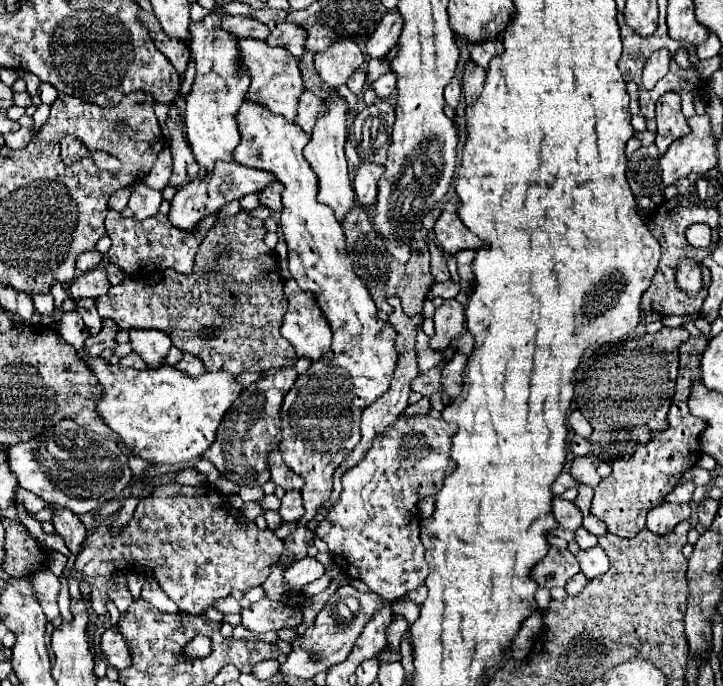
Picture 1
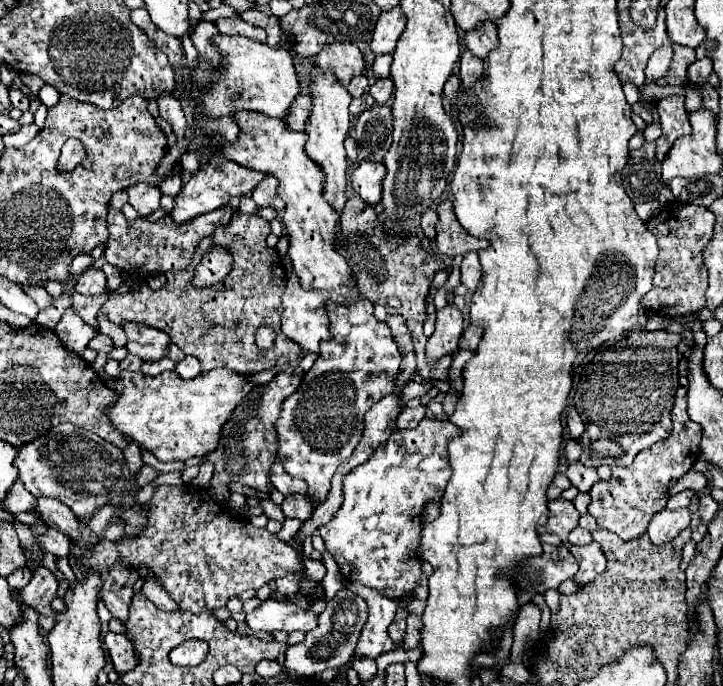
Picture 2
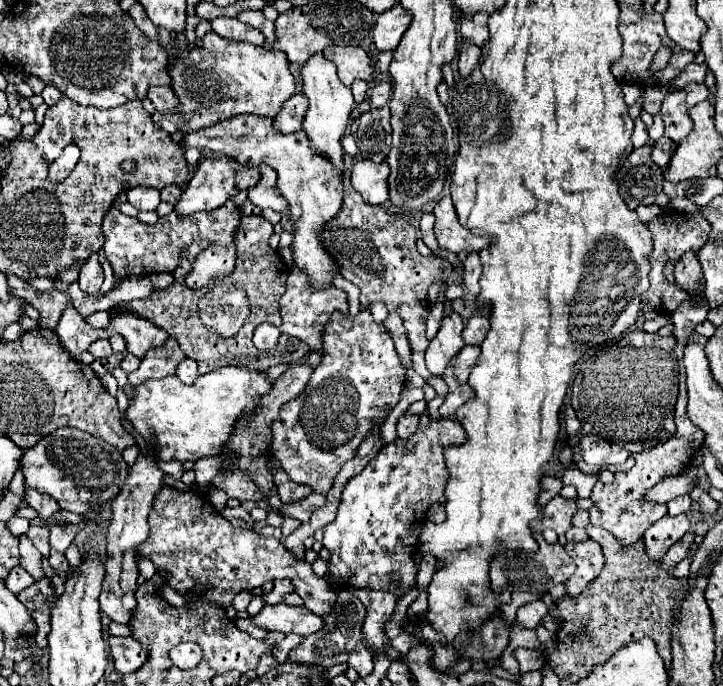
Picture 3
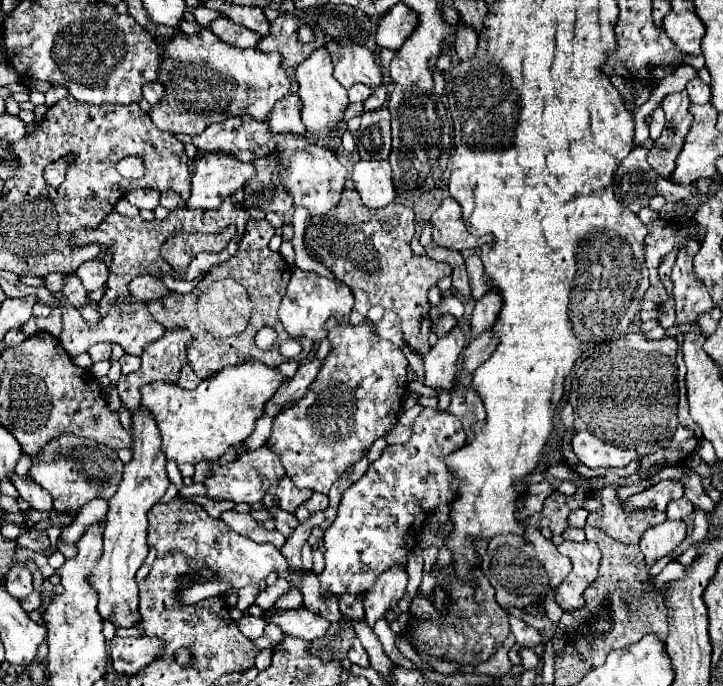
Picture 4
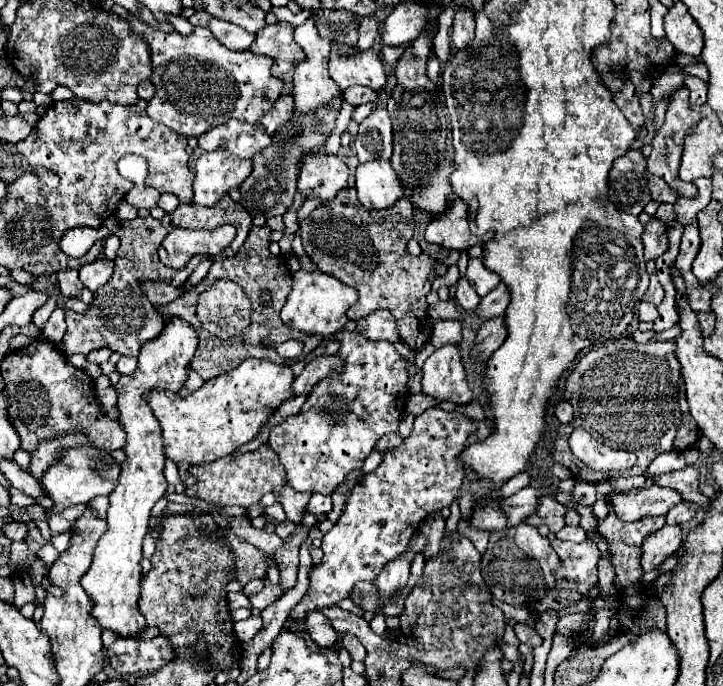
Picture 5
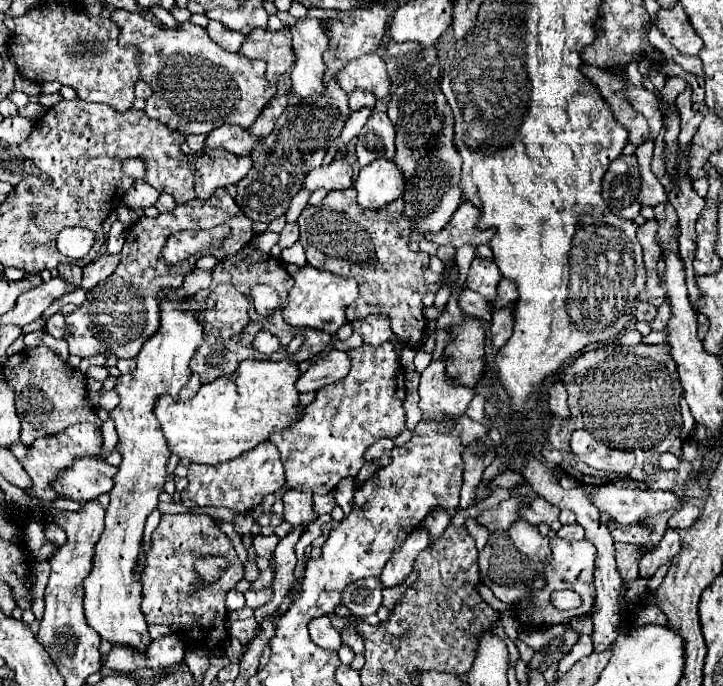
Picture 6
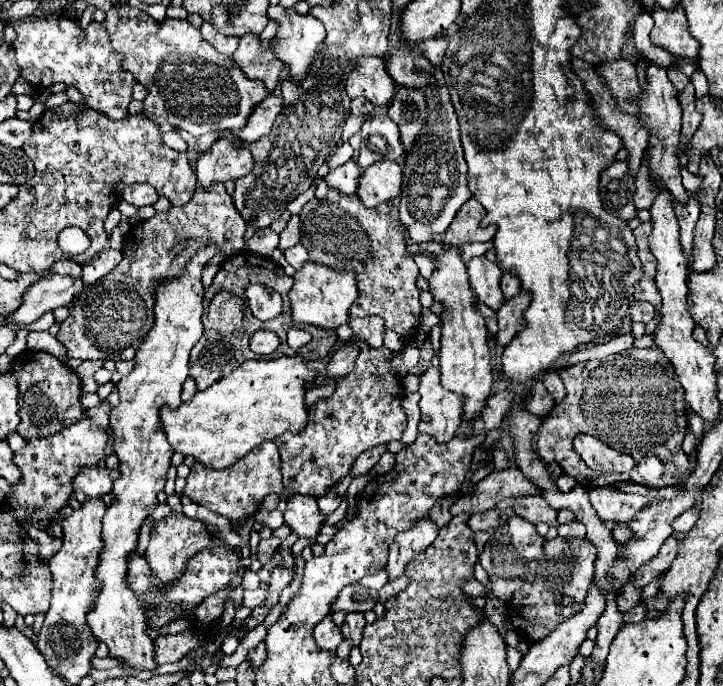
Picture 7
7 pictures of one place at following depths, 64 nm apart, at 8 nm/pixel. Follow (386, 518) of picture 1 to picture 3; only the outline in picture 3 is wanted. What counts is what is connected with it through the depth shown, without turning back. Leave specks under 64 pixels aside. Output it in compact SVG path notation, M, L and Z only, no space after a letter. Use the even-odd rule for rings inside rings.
M428 418L420 420L418 430L408 440L394 440L392 444L384 446L378 456L364 468L362 474L354 476L340 498L340 506L336 512L334 522L324 526L324 540L322 544L330 552L326 580L334 586L346 588L394 588L404 594L416 584L416 566L414 566L414 552L418 546L420 528L424 524L426 512L432 504L446 502L444 488L448 484L448 470L444 464L444 450L448 446L458 446L466 440L464 428L456 420L448 418Z

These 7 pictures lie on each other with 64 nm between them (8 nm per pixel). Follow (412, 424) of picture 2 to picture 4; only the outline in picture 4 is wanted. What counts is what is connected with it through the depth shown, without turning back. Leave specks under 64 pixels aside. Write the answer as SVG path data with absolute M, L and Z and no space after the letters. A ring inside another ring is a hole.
M398 424L396 428L392 428L392 432L386 434L386 442L388 442L388 446L392 446L392 444L406 444L410 434L412 434L412 430L408 426Z

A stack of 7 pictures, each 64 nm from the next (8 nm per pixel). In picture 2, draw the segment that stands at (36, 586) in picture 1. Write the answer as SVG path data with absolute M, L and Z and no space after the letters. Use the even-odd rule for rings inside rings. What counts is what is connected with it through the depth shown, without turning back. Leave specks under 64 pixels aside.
M40 566L34 572L34 578L30 580L30 584L20 590L20 598L26 606L38 610L40 614L54 616L54 610L50 608L50 602L54 600L56 590L58 590L58 582L56 582L54 574L50 570L46 570L44 566Z

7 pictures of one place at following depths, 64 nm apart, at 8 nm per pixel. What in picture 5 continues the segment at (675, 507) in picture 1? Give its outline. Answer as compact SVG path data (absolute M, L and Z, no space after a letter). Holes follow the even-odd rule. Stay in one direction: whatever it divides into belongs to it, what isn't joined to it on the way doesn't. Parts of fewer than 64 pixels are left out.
M668 524L662 526L642 544L642 560L640 560L642 570L644 572L656 570L668 556L680 550L680 544L682 544L682 528Z

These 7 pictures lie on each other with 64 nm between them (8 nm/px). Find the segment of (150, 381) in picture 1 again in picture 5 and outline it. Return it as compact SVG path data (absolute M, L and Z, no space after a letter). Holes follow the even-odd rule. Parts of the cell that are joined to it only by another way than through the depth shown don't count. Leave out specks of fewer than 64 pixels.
M248 358L244 360L238 368L234 368L228 374L220 374L218 378L212 378L202 384L200 390L194 394L182 398L174 392L164 392L164 390L154 390L148 392L148 402L162 426L164 434L164 448L166 456L174 462L188 462L188 464L202 464L202 462L214 462L218 458L234 454L240 446L248 444L254 440L260 432L260 428L268 422L268 418L290 398L294 398L292 392L292 382L294 374L288 364L276 364L272 360L256 360Z

